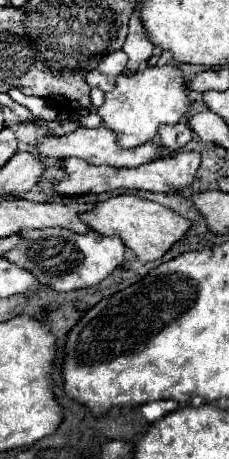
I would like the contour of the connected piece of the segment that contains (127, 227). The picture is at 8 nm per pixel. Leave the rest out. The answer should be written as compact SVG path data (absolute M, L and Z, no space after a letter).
M135 194L111 196L109 200L97 202L91 212L83 212L79 216L81 216L83 224L91 226L91 230L101 232L105 236L113 236L113 234L119 236L123 240L123 244L129 250L133 250L141 262L159 260L171 248L171 244L175 244L189 230L189 220L185 220L183 216L177 216L175 212L171 212L169 208L165 208L157 202L143 200Z

